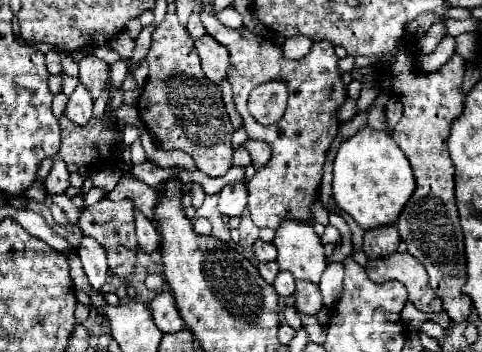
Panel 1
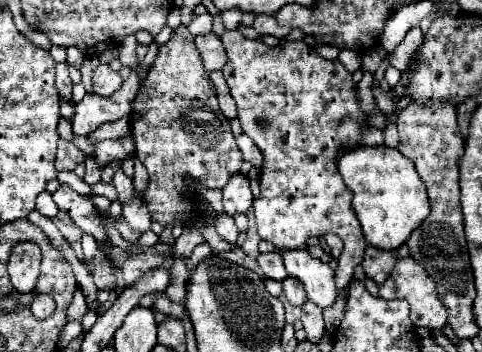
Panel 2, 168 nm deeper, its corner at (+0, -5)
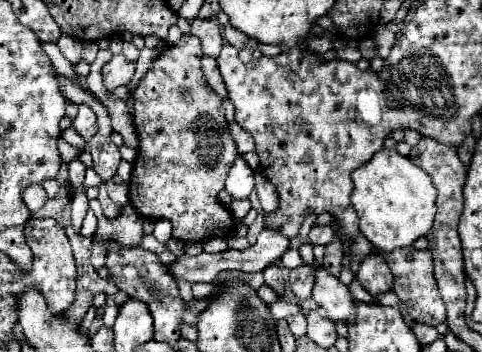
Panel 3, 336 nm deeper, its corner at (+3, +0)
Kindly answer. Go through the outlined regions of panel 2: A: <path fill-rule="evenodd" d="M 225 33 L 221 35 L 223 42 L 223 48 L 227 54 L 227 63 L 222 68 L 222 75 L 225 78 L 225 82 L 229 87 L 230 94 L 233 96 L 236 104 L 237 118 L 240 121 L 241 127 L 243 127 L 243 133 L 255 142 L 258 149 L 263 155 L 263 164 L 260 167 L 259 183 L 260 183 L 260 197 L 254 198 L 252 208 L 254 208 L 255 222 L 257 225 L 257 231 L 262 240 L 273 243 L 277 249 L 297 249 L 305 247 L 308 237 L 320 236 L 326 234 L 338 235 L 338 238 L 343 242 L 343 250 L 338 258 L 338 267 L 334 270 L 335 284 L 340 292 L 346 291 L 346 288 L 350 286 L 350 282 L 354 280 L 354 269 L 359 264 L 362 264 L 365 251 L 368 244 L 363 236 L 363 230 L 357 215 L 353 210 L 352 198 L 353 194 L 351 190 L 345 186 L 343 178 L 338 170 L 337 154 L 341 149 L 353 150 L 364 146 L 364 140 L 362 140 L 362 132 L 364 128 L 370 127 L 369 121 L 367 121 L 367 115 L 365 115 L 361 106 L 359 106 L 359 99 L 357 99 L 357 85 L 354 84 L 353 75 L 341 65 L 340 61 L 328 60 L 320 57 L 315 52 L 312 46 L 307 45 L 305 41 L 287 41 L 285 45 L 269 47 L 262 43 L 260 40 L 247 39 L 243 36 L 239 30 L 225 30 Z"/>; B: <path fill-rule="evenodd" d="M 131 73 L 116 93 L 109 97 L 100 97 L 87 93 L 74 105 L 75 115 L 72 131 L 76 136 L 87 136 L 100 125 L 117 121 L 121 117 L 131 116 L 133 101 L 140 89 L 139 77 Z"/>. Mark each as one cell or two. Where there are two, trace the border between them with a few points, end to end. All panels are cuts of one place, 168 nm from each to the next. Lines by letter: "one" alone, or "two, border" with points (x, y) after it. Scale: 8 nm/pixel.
A: one
B: one

